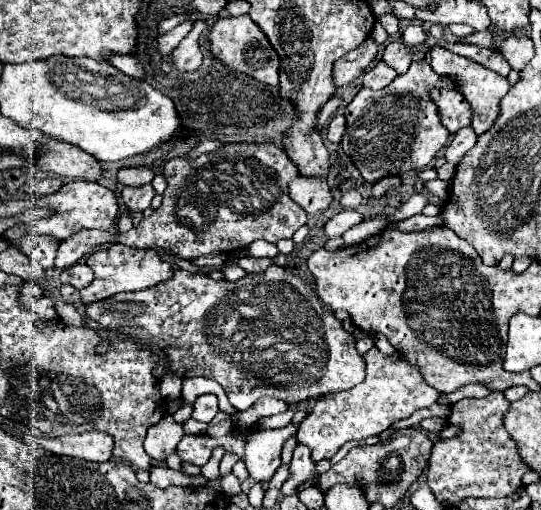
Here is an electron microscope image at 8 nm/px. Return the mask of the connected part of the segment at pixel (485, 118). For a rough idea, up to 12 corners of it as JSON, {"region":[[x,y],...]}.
{"region":[[433,45],[431,67],[457,75],[473,107],[473,131],[495,123],[505,77]]}

